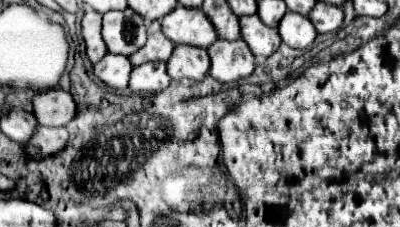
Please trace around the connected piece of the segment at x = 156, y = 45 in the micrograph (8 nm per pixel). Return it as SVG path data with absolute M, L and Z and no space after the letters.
M151 21L147 27L147 43L133 53L129 59L133 65L143 65L147 61L167 61L175 45L161 33L161 21Z

